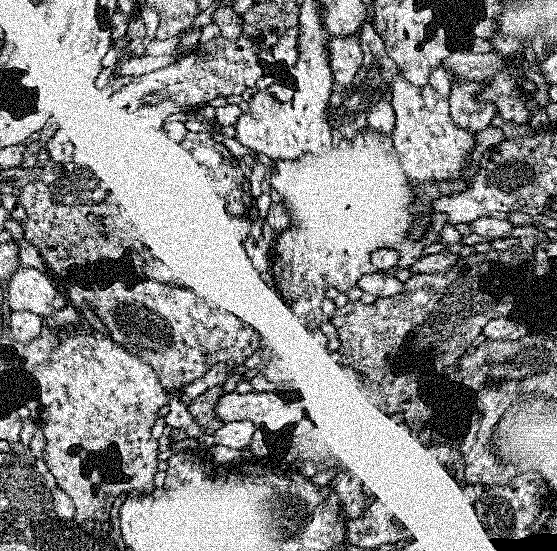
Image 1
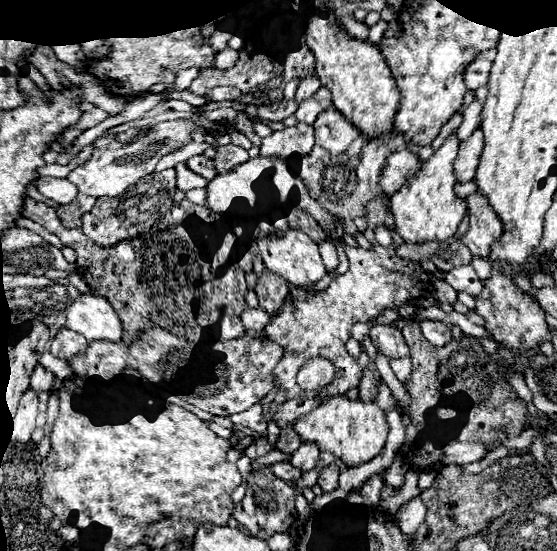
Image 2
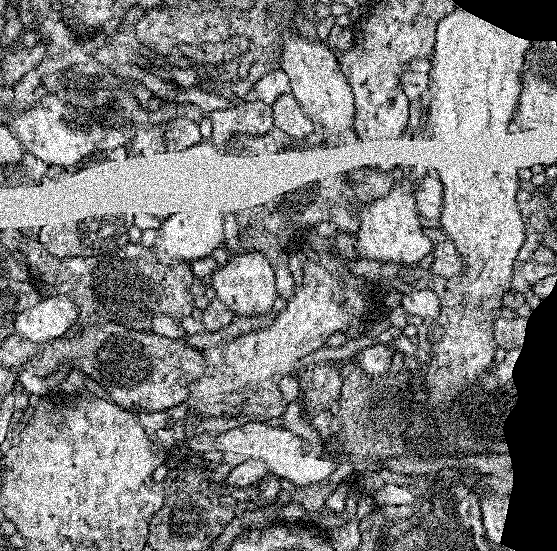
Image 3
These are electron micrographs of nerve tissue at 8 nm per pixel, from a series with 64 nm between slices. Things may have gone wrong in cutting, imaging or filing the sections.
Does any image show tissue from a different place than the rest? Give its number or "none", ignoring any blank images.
none

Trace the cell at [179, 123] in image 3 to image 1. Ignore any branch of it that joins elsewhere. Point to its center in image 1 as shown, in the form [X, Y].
[226, 116]

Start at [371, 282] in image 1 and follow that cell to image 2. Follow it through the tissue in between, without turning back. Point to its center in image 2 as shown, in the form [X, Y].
[390, 341]

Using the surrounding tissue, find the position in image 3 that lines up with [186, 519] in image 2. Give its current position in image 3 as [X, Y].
[107, 548]

